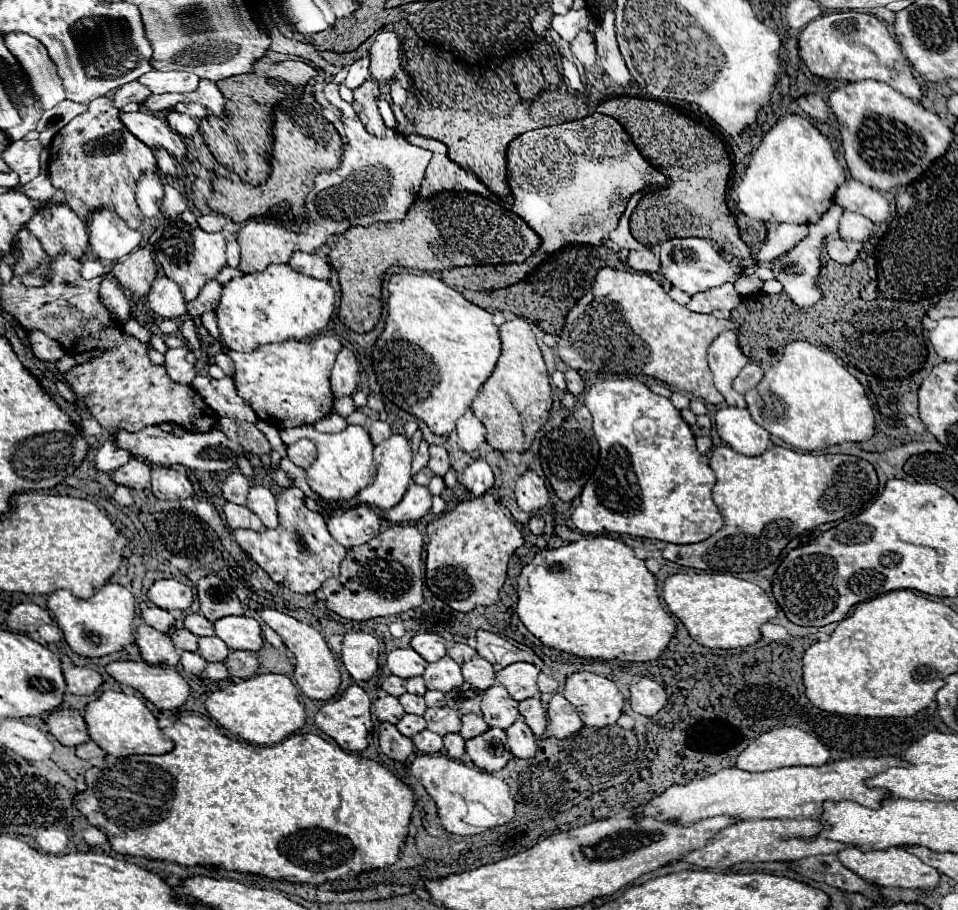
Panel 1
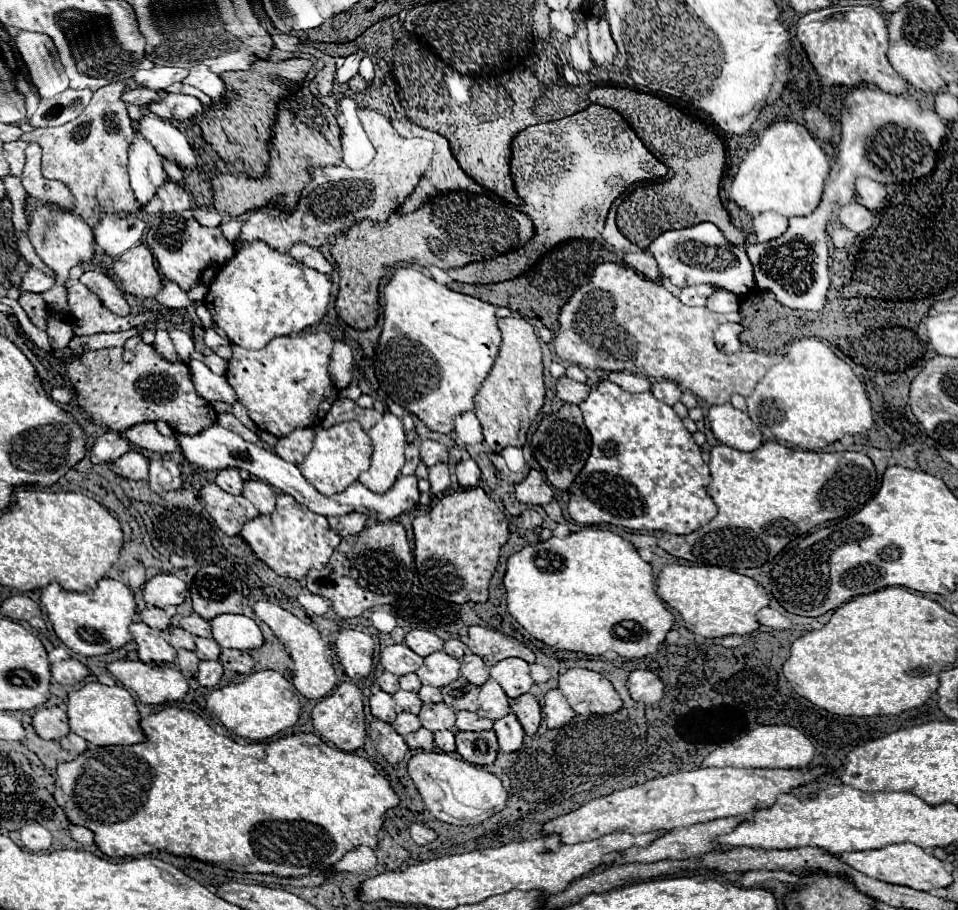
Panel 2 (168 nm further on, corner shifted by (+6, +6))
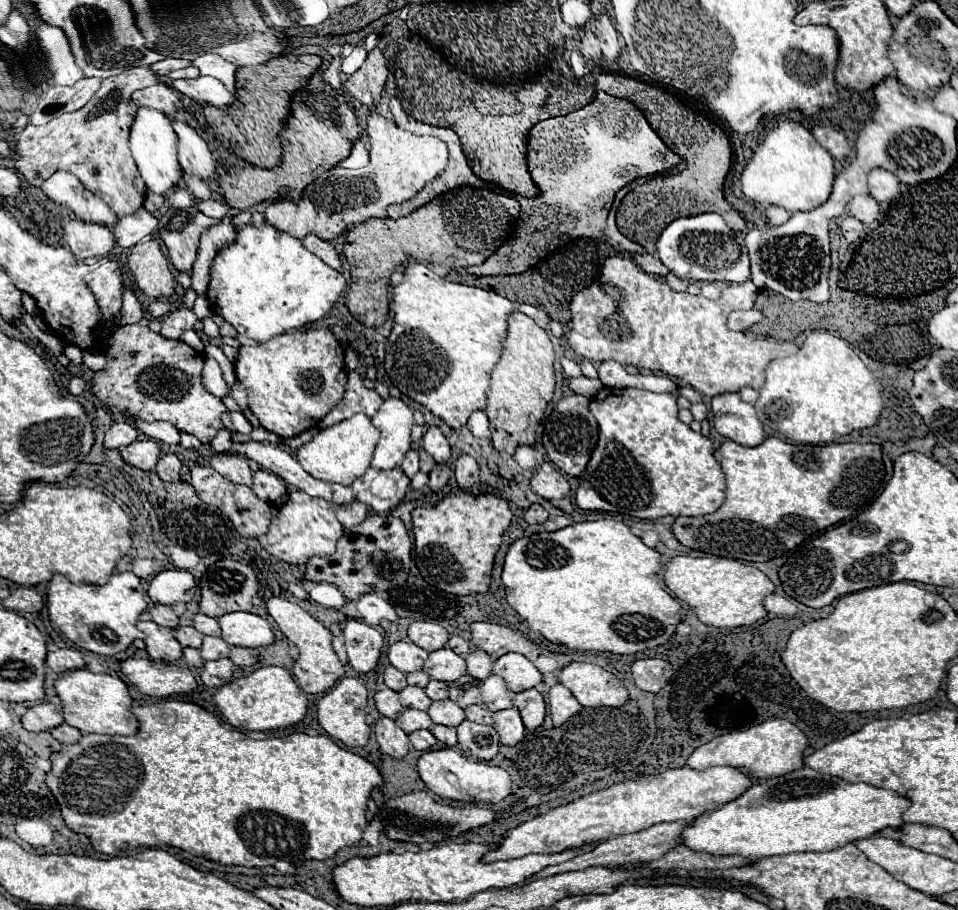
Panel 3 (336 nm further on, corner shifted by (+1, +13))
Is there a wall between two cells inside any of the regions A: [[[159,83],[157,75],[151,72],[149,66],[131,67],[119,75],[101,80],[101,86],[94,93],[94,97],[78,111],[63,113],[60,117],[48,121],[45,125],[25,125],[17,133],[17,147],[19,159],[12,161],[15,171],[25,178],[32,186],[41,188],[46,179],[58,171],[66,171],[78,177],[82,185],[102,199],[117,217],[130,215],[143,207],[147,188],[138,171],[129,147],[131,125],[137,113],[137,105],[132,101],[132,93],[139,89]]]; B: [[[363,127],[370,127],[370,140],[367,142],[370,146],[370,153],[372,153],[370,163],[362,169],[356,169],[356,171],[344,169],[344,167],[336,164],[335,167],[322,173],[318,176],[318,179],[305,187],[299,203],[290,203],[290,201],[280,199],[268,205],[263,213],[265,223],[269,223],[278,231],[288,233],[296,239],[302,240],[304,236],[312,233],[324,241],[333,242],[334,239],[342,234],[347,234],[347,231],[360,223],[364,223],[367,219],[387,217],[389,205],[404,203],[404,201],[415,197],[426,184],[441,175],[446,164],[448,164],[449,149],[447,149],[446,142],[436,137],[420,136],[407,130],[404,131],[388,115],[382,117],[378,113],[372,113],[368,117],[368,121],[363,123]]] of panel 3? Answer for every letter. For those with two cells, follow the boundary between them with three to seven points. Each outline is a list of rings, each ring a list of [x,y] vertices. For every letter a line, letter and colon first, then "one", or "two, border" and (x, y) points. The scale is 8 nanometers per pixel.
A: one
B: one

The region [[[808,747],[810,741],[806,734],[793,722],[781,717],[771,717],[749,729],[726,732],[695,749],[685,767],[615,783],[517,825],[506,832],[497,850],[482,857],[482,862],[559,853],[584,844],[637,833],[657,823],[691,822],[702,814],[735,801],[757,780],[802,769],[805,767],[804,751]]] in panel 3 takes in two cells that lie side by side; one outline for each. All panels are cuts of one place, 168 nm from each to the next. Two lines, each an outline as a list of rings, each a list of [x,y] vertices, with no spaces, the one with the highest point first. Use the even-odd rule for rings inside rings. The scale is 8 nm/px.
[[[771,717],[749,729],[726,732],[698,747],[688,757],[687,767],[698,771],[712,766],[736,767],[752,774],[757,780],[782,776],[805,767],[804,757],[810,741],[797,725],[788,719]]]
[[[712,766],[698,771],[691,767],[667,769],[662,773],[640,776],[615,783],[567,805],[550,809],[517,825],[504,835],[499,848],[486,853],[482,862],[511,860],[531,854],[559,853],[584,844],[603,842],[629,833],[637,833],[657,823],[691,822],[746,793],[757,779],[746,770],[729,766]]]

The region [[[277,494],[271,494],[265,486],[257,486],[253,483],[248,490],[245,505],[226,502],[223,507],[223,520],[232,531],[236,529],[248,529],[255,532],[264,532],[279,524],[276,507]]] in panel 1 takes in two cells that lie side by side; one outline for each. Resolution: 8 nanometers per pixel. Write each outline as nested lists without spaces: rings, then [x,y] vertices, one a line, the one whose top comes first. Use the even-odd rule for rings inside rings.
[[[256,483],[248,490],[245,506],[258,516],[266,529],[275,528],[279,524],[276,497],[275,492],[271,494],[271,490],[267,490],[265,486],[257,486]]]
[[[226,502],[223,507],[223,520],[232,531],[236,529],[248,529],[255,532],[264,532],[265,525],[259,520],[258,516],[247,509],[245,505],[232,504]]]

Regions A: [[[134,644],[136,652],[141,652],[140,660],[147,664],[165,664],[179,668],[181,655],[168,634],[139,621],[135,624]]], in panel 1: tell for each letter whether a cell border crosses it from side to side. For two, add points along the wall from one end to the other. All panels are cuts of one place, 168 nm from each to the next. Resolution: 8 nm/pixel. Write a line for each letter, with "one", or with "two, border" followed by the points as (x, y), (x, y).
A: one

